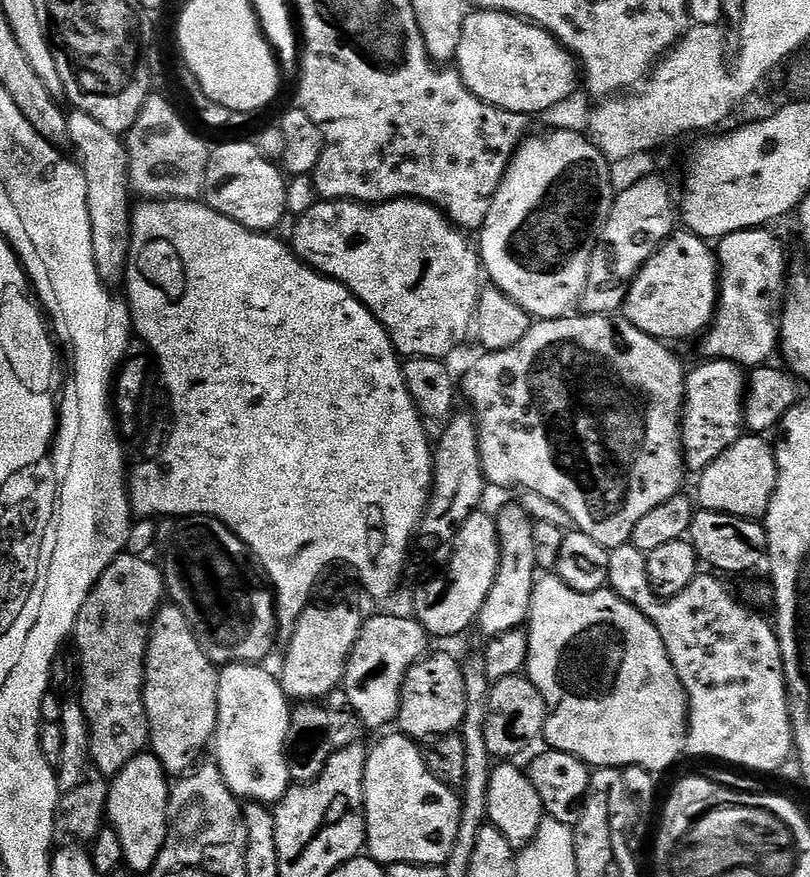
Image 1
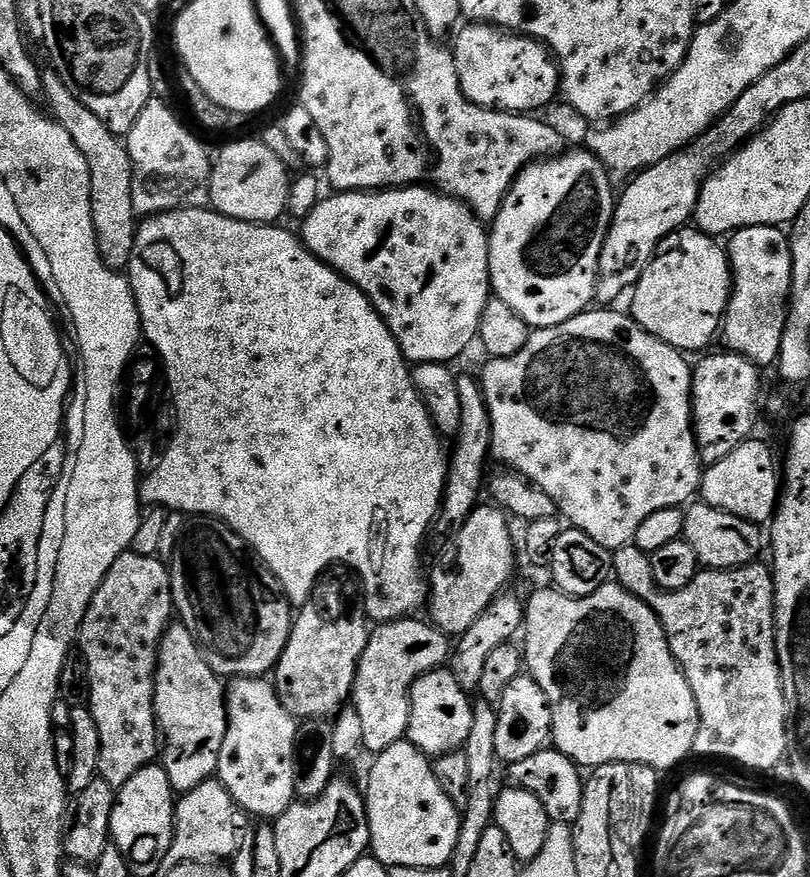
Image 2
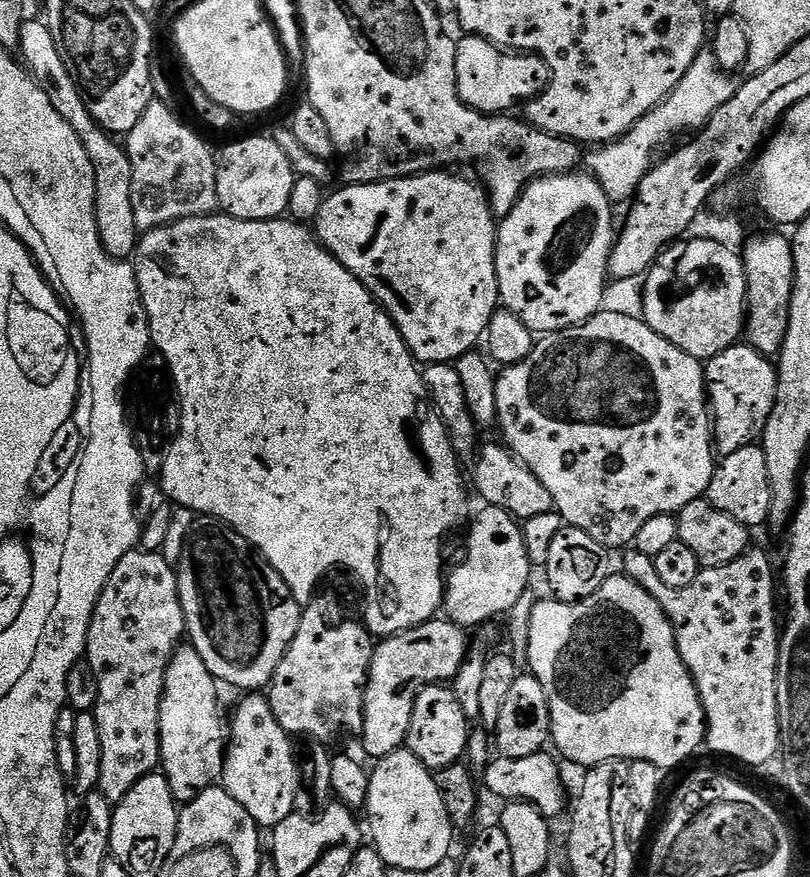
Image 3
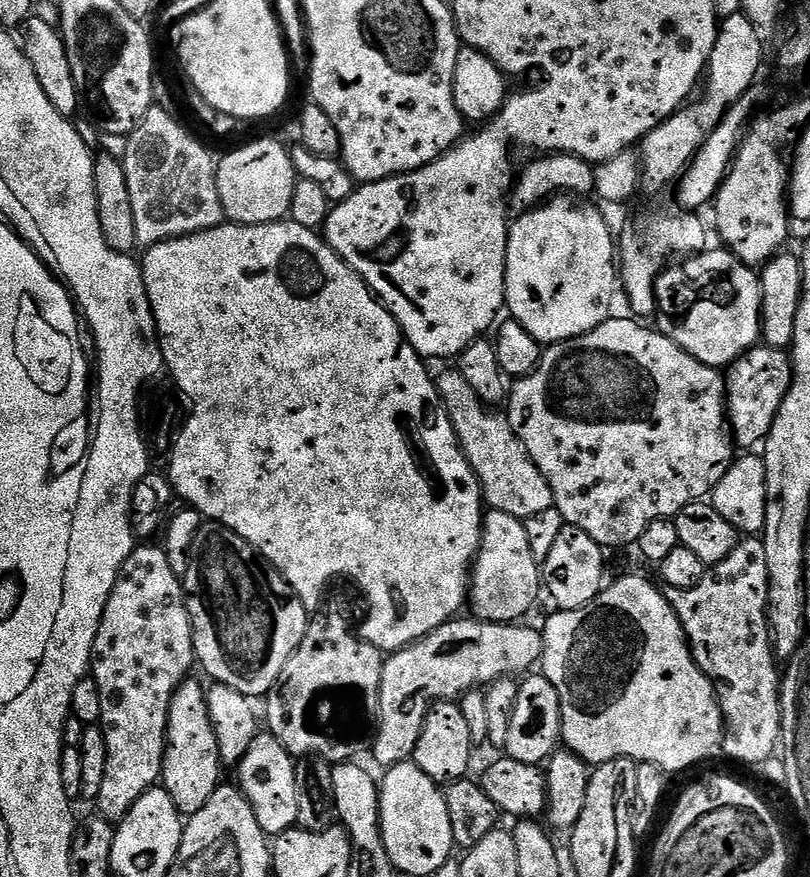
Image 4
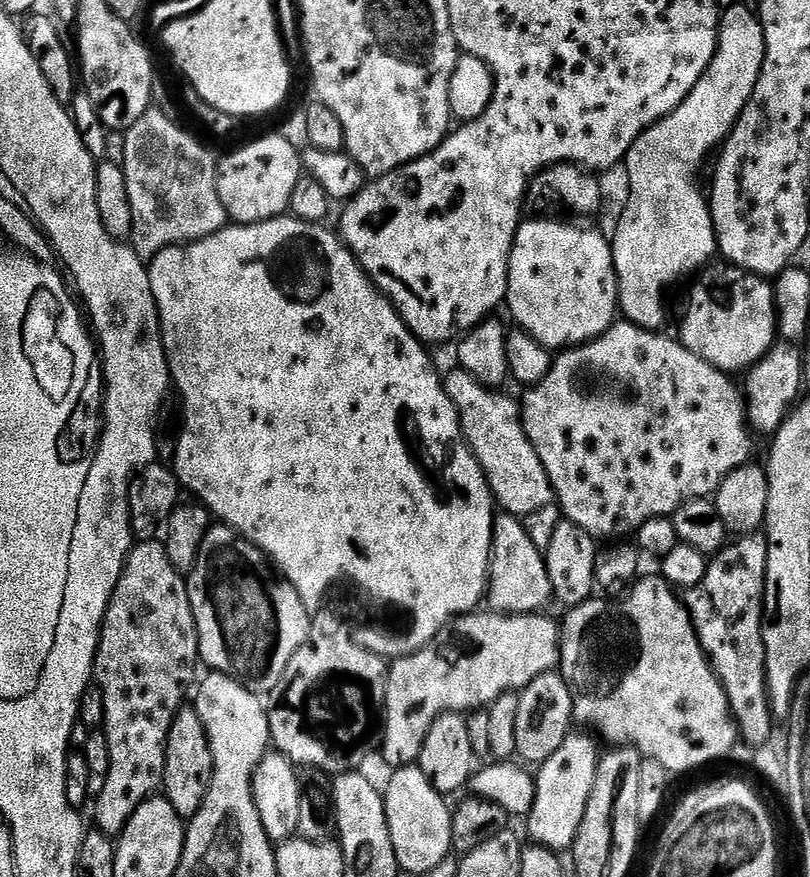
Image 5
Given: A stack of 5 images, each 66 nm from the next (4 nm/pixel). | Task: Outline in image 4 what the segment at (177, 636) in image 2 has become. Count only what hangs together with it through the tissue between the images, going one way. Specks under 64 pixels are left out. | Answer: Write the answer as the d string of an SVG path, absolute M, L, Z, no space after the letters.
M193 678L185 679L177 688L170 702L168 715L168 743L164 745L164 775L162 787L168 791L181 817L198 814L210 794L221 787L220 740L216 737L217 725L212 723L208 709L208 694L205 685Z

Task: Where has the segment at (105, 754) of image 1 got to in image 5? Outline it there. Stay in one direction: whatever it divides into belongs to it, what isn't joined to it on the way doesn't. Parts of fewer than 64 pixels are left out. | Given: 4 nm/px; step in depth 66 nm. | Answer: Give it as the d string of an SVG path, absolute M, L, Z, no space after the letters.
M148 540L145 544L137 543L128 554L128 559L124 561L124 573L120 575L118 586L112 595L110 606L106 610L104 619L104 628L100 631L100 645L96 651L96 670L94 673L95 683L102 692L102 698L105 699L104 721L102 731L106 734L108 745L110 746L110 774L106 778L106 790L95 797L96 804L96 824L95 827L101 832L113 838L119 837L128 823L134 818L134 812L147 800L152 799L161 791L164 783L164 771L166 770L166 754L168 753L168 739L170 732L176 721L176 715L180 709L185 707L188 696L188 687L195 685L198 680L196 676L196 667L201 667L200 643L198 642L198 630L194 620L194 610L190 606L190 594L188 593L188 581L176 569L174 562L170 562L170 554L163 543L156 540Z

